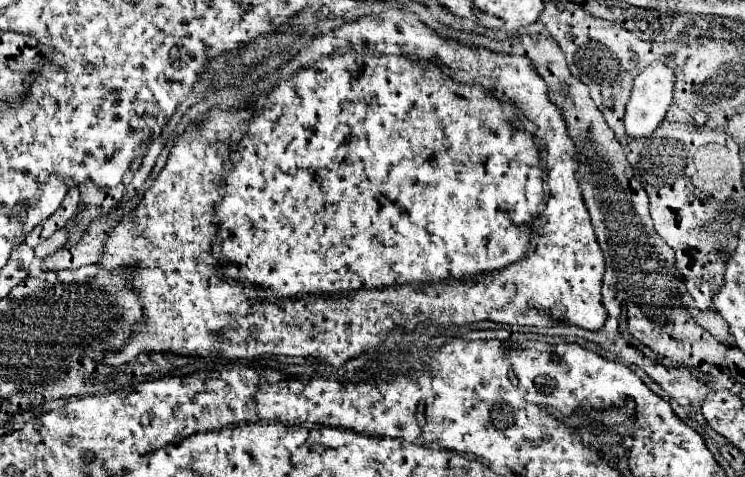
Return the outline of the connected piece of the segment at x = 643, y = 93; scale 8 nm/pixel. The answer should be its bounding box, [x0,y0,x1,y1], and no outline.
[624,62,674,140]

